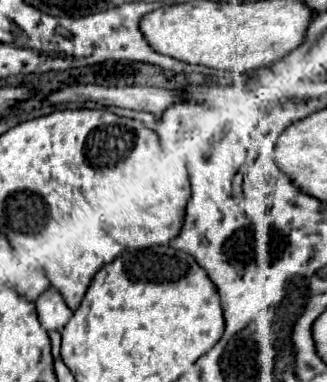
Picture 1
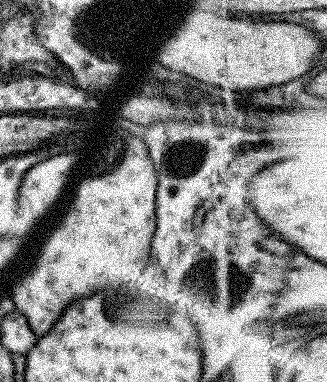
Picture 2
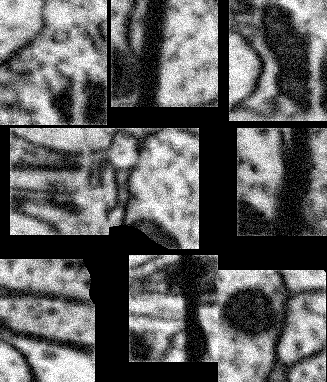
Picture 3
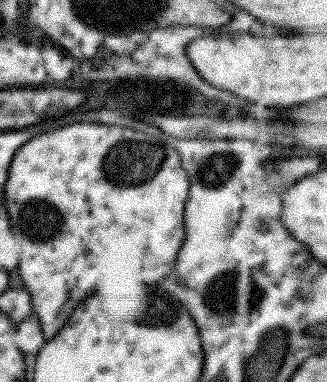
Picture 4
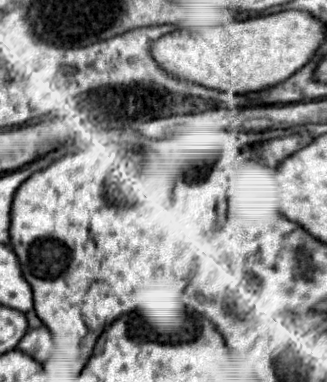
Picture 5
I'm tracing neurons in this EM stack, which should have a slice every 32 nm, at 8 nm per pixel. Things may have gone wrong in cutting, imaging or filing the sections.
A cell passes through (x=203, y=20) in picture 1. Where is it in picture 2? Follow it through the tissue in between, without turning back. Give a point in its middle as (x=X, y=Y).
(x=225, y=53)

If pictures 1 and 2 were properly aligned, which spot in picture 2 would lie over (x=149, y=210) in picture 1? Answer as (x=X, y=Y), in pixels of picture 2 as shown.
(x=114, y=242)

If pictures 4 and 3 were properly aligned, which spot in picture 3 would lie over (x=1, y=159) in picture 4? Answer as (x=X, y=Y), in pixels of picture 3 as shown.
(x=40, y=366)

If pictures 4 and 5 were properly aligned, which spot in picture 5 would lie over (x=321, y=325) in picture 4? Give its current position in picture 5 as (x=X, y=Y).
(x=326, y=301)

